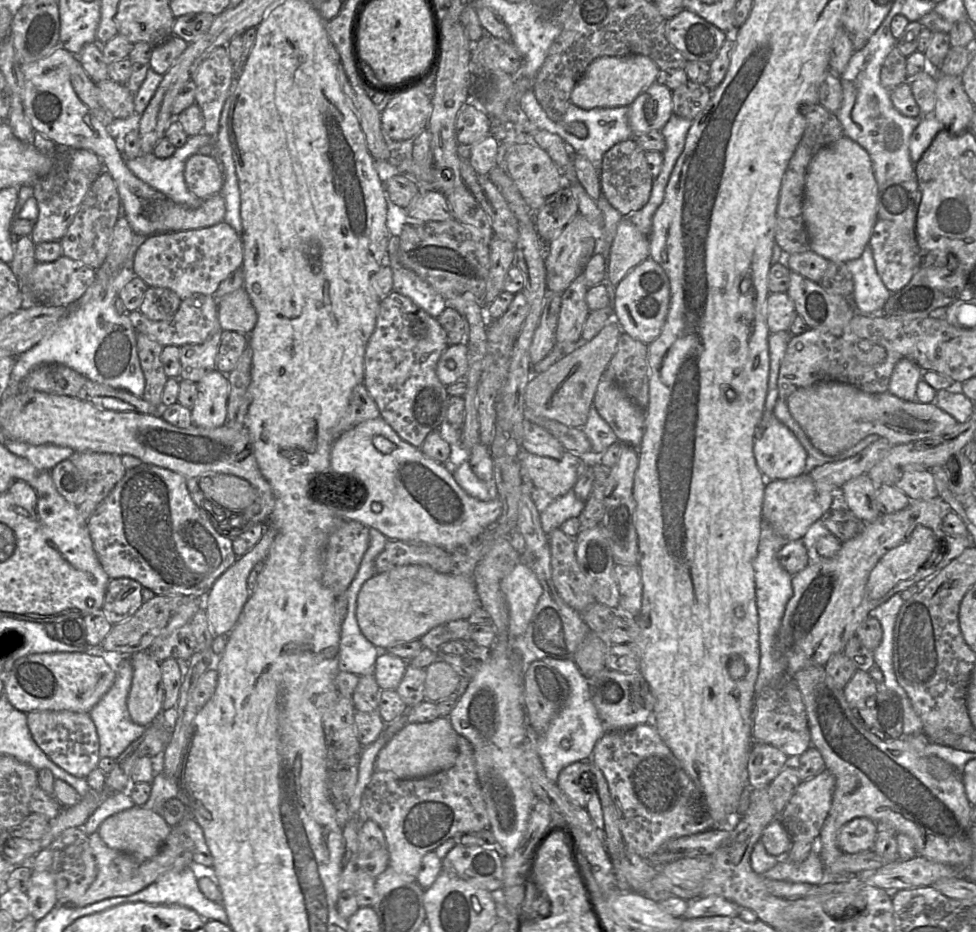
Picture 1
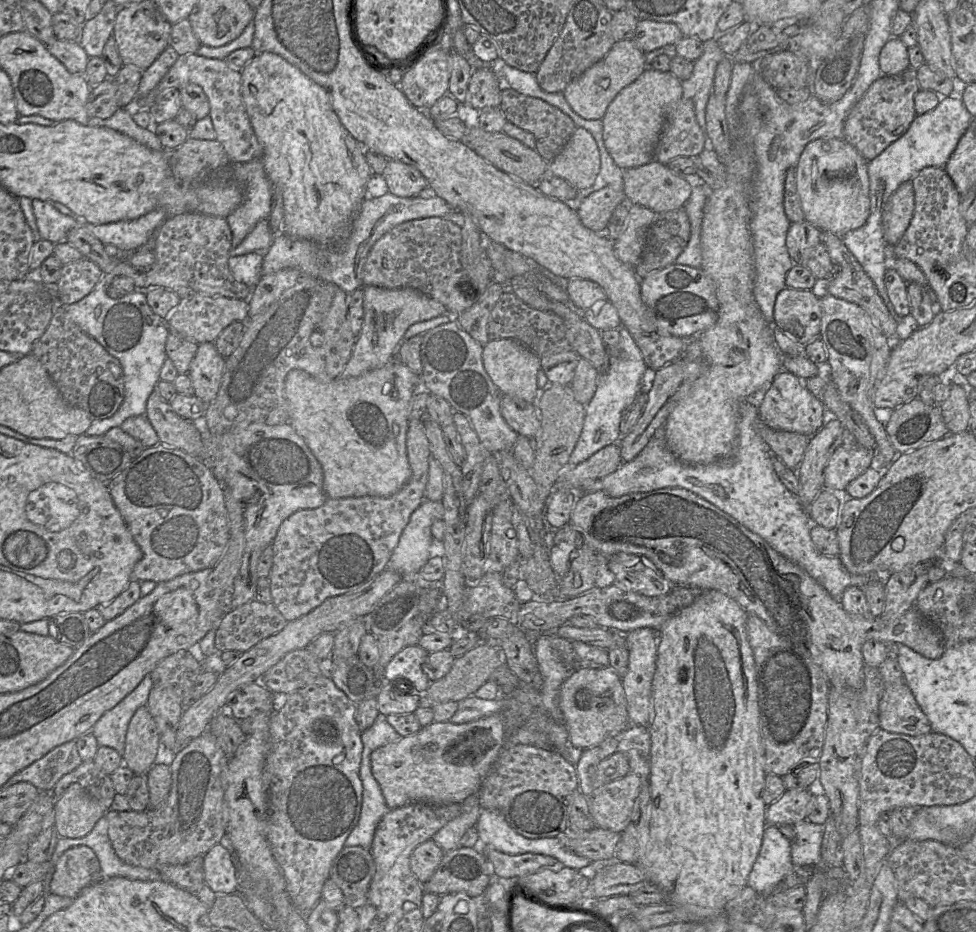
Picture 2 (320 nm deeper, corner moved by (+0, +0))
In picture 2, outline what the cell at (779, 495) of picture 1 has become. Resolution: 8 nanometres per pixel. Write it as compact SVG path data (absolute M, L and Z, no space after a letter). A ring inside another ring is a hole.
M840 446L825 467L825 489L833 492L844 490L871 466L874 466L874 450L863 446Z

